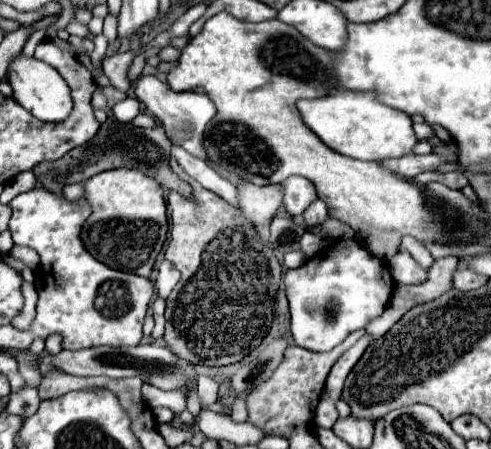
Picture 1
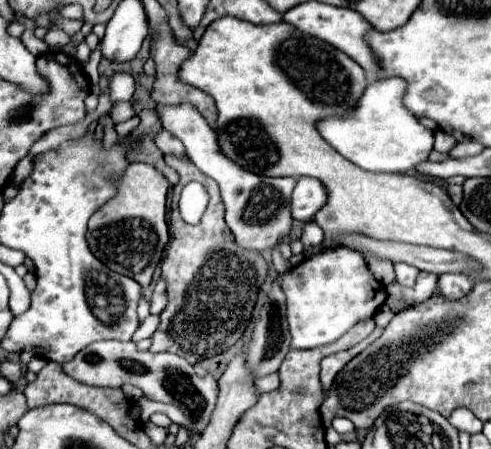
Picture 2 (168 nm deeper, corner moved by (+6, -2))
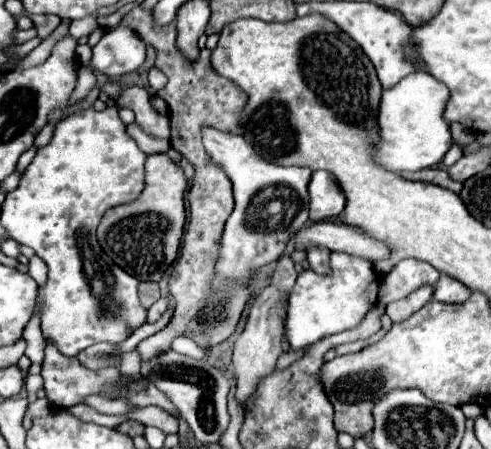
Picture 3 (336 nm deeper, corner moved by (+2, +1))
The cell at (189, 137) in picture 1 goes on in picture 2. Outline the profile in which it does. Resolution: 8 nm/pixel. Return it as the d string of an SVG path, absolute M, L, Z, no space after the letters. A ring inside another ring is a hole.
M175 105L175 107L157 107L157 113L161 117L161 123L169 133L181 139L181 143L187 149L189 159L211 179L219 183L221 197L225 203L225 221L231 229L235 243L249 251L267 251L281 243L285 235L289 235L293 217L291 207L287 209L287 203L291 201L291 193L297 185L297 179L293 177L265 177L255 175L237 163L233 163L227 155L221 153L221 147L217 143L215 131L209 127L209 123L197 115L197 109L191 105Z

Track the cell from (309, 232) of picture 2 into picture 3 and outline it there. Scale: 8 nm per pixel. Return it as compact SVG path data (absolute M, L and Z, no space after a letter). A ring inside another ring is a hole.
M309 246L307 260L315 272L323 274L325 270L329 270L329 250L325 250L323 246Z

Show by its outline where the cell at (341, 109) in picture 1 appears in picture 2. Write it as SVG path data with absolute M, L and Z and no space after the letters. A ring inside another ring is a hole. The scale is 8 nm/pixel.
M389 77L369 83L361 105L353 109L349 117L327 117L317 123L321 137L337 149L345 159L353 161L365 171L373 173L407 173L419 163L427 161L433 149L433 131L423 127L419 119L403 105L405 81L401 77Z

